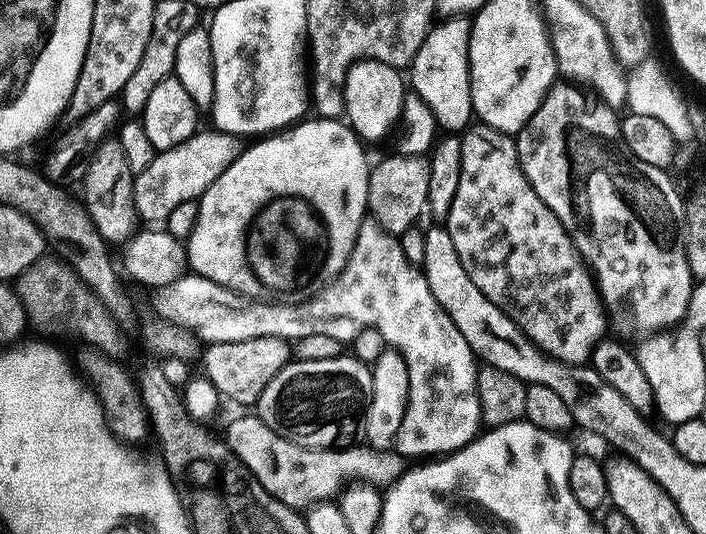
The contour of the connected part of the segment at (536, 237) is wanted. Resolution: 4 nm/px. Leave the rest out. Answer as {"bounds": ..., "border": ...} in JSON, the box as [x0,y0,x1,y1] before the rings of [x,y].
{"bounds":[446,122,608,365],"border":[[[476,122],[460,136],[458,194],[454,194],[454,202],[450,206],[450,214],[446,221],[446,227],[451,240],[454,242],[454,250],[458,250],[458,258],[462,262],[462,266],[466,270],[470,282],[474,282],[474,286],[478,286],[478,290],[482,290],[482,294],[486,294],[486,298],[490,302],[494,302],[494,306],[498,306],[503,310],[515,322],[517,327],[520,328],[520,331],[545,356],[552,356],[553,359],[560,360],[563,364],[587,365],[591,361],[593,348],[601,340],[605,339],[607,333],[604,332],[608,328],[608,320],[604,317],[606,305],[601,299],[600,289],[597,287],[592,268],[588,266],[585,258],[581,256],[580,251],[576,248],[576,243],[568,237],[568,232],[562,226],[562,222],[558,222],[554,210],[550,210],[550,206],[546,206],[546,202],[542,202],[542,198],[538,198],[538,194],[532,189],[520,165],[515,139],[509,133],[499,132],[497,128],[491,128],[488,124]]]}

